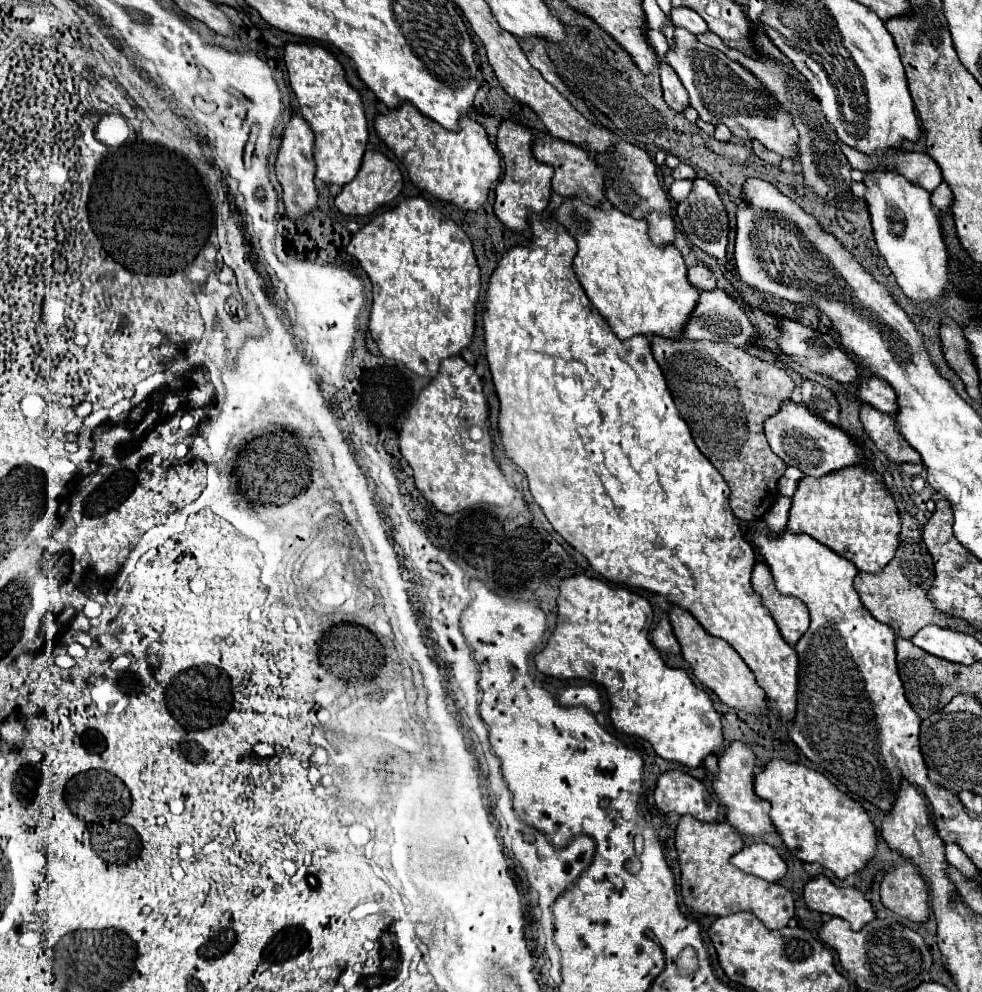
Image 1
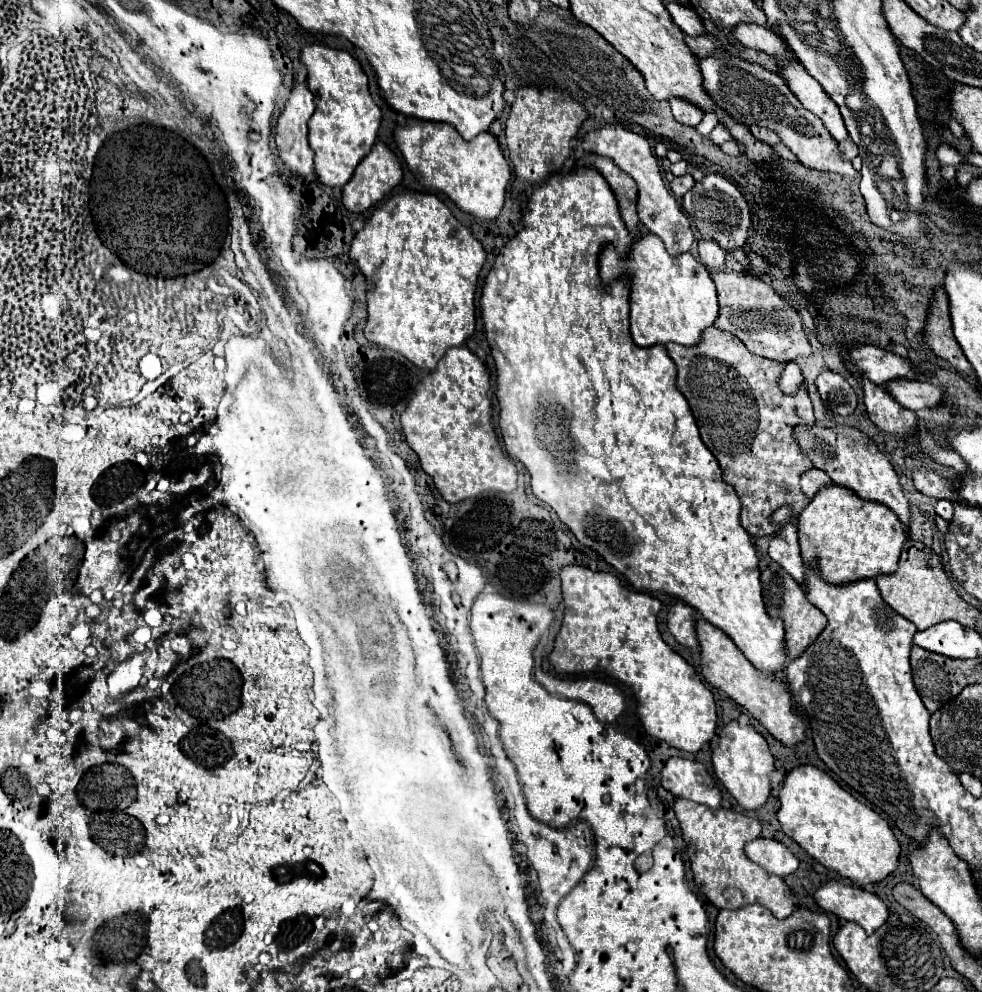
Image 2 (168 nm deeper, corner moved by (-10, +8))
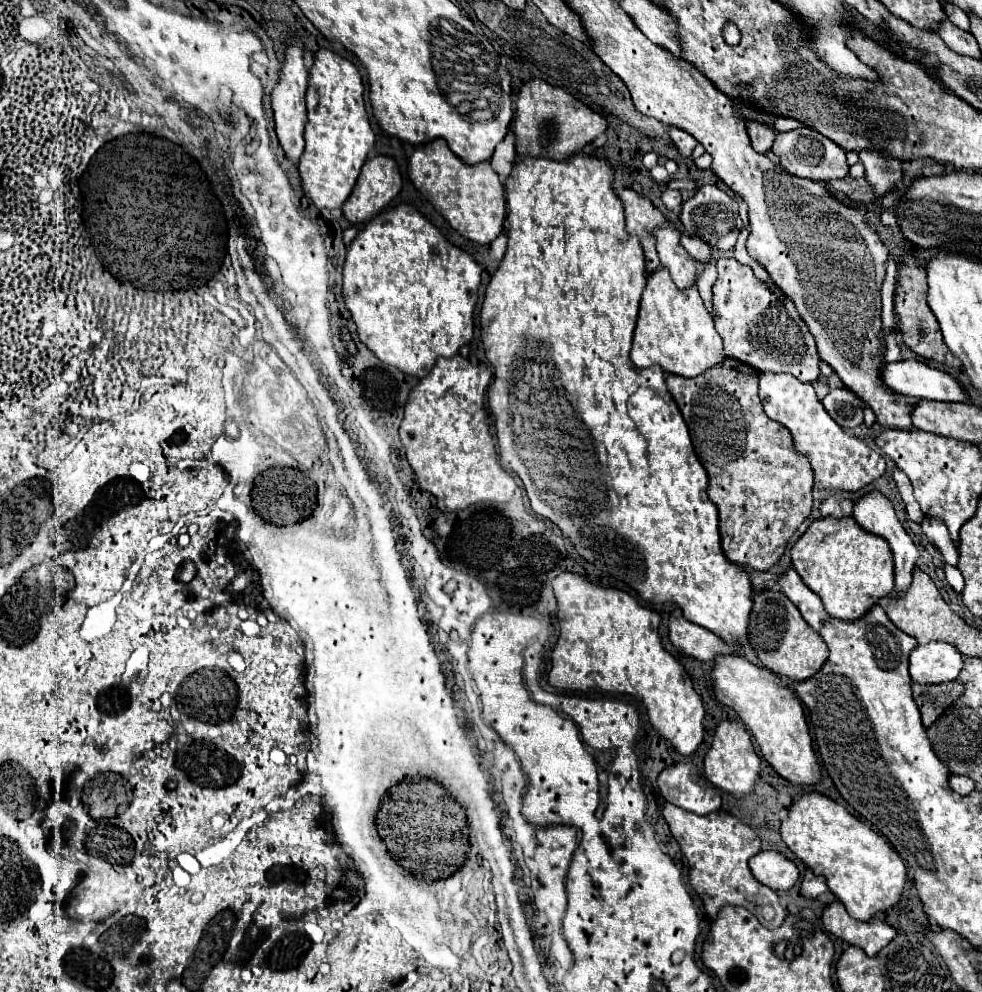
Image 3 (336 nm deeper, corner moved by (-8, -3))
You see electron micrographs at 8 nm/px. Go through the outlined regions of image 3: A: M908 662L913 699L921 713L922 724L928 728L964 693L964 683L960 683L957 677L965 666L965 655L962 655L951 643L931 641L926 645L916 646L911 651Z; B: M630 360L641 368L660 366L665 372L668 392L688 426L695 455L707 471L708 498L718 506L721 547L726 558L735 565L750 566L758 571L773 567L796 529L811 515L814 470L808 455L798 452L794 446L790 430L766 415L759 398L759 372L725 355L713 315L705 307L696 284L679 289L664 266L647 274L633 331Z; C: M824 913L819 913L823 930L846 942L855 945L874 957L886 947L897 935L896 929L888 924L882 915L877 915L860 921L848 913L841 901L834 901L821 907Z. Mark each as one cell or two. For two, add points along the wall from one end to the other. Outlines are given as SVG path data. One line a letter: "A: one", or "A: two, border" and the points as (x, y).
A: two, border (956, 680), (931, 684), (912, 682)
B: two, border (727, 357), (692, 377), (686, 377), (669, 371), (665, 372)
C: one

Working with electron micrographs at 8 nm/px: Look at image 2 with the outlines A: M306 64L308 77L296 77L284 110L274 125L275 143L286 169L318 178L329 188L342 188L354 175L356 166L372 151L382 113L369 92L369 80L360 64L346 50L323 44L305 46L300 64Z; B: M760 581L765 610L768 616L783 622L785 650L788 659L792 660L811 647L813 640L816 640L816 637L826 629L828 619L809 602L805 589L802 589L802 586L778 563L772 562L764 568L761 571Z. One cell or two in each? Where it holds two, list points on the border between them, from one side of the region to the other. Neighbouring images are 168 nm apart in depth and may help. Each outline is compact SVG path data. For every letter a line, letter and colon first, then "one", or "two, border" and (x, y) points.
A: two, border (305, 78), (315, 105), (306, 123), (306, 137), (313, 152), (314, 175)
B: one

